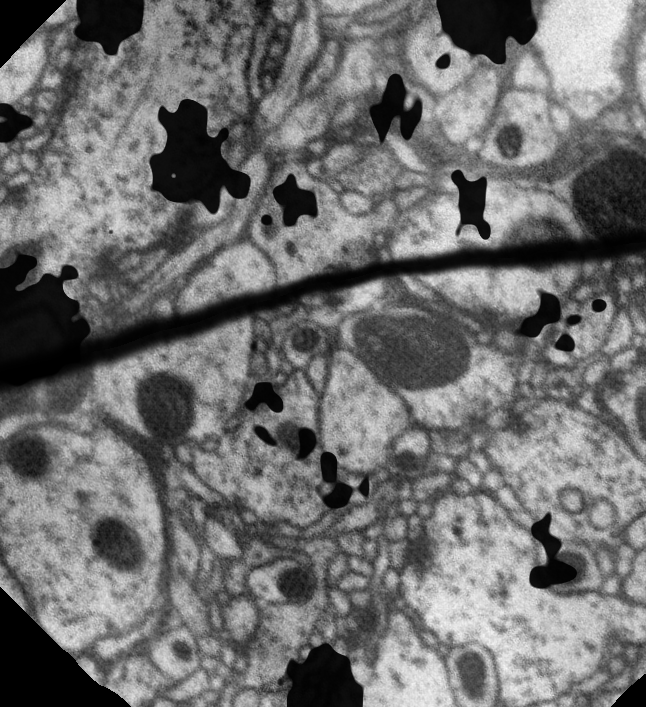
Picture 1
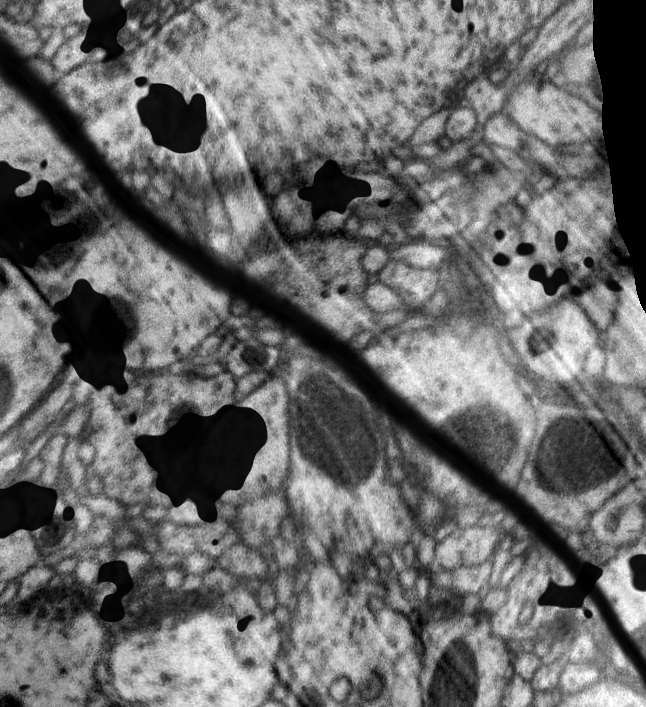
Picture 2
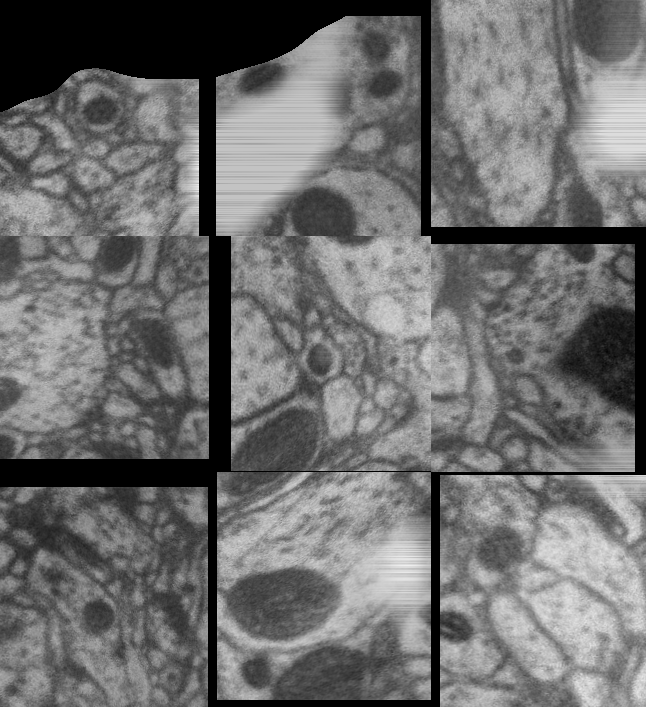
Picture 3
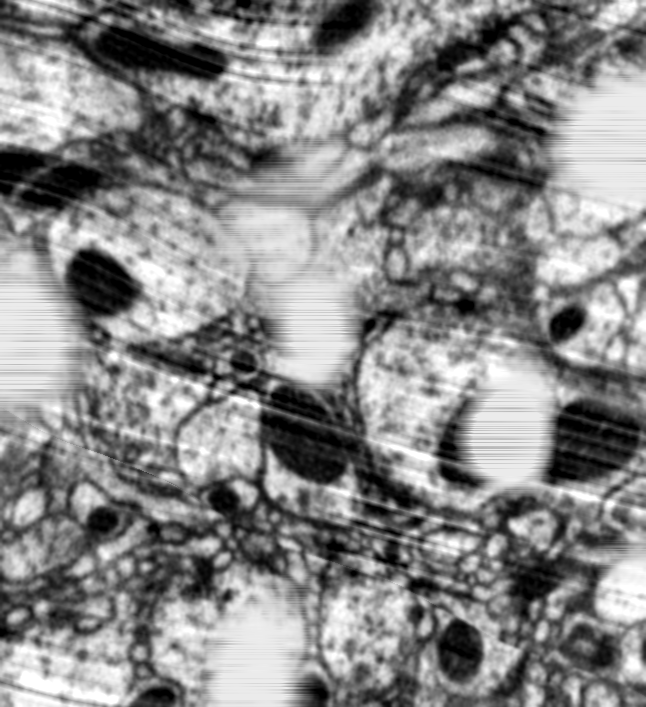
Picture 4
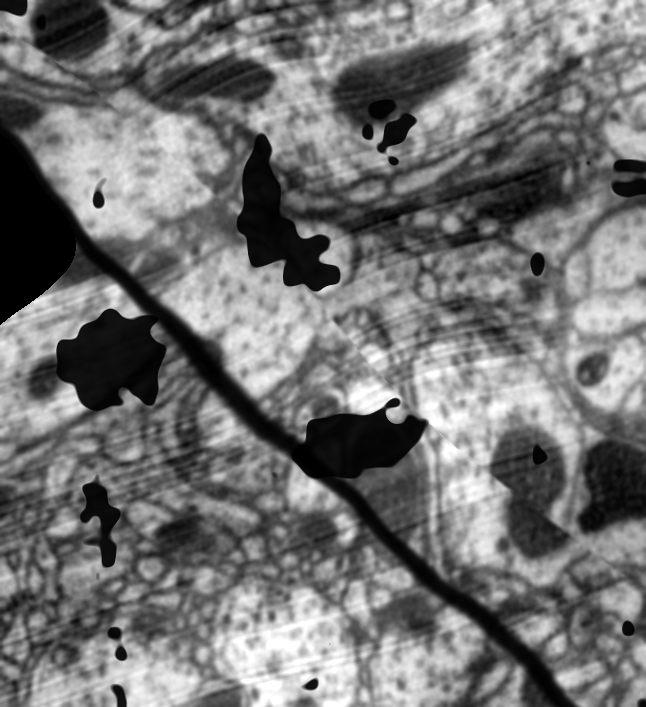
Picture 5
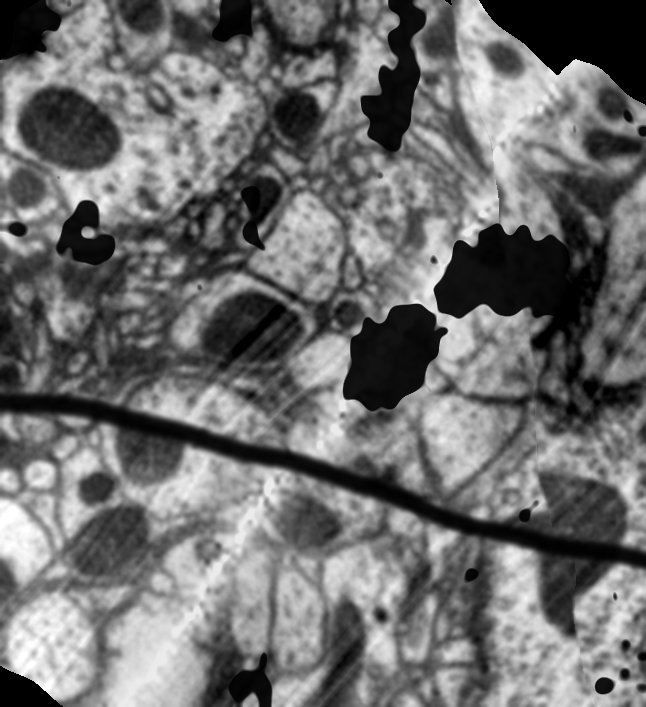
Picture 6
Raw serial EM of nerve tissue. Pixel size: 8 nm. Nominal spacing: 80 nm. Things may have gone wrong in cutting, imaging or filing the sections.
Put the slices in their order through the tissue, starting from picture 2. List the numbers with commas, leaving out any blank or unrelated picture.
2, 1, 4, 5, 3, 6

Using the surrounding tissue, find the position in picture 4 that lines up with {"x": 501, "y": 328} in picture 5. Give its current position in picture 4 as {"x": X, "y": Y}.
{"x": 457, "y": 300}

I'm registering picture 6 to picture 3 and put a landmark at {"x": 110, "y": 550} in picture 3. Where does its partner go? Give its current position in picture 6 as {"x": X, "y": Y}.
{"x": 60, "y": 336}

